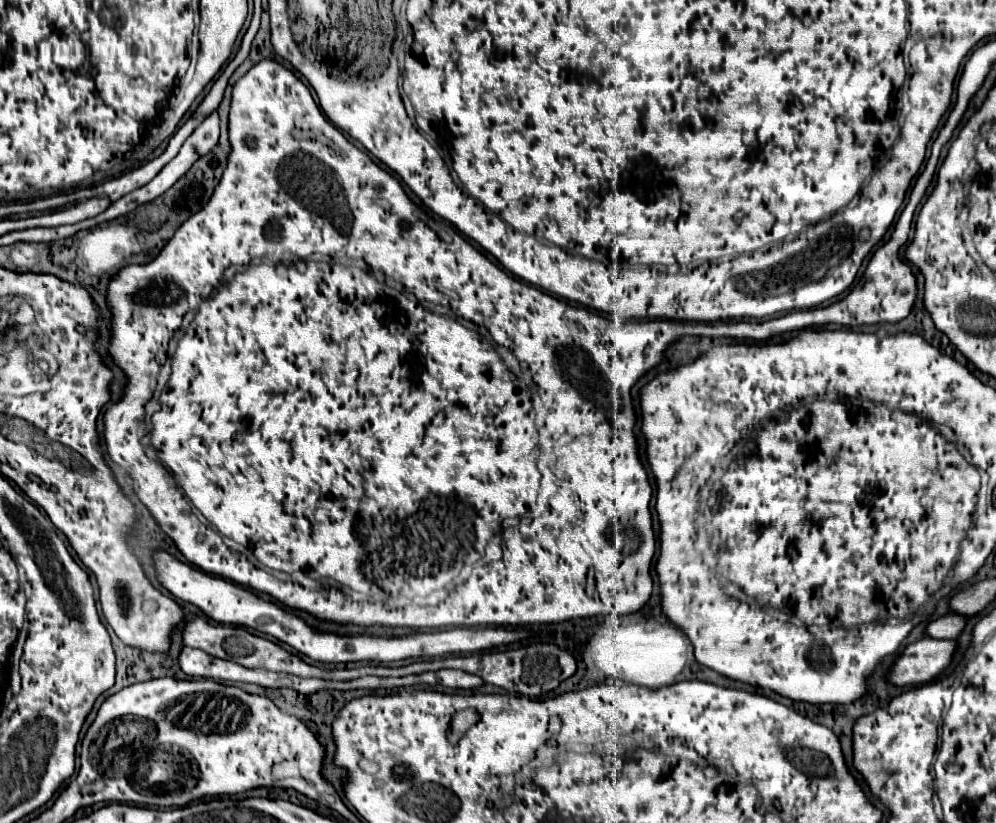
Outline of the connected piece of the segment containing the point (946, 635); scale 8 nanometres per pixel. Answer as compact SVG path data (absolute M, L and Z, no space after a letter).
M946 614L942 618L936 618L926 626L926 636L936 638L936 640L952 640L962 632L964 620L966 618L956 616L956 614Z

